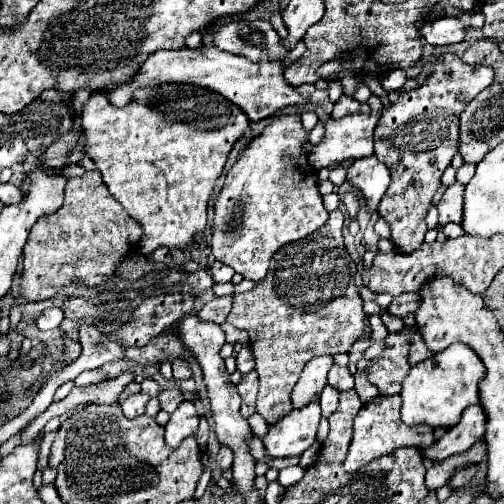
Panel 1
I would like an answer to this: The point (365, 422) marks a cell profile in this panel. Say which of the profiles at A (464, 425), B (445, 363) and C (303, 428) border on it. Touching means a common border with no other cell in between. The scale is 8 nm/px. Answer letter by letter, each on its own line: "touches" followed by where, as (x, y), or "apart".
A: touches (429, 447)
B: touches (410, 424)
C: apart

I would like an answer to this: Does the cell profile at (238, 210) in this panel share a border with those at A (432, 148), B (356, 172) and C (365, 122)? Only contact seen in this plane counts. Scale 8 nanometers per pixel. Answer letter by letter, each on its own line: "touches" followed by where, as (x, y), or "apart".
A: apart
B: apart
C: touches (311, 163)

